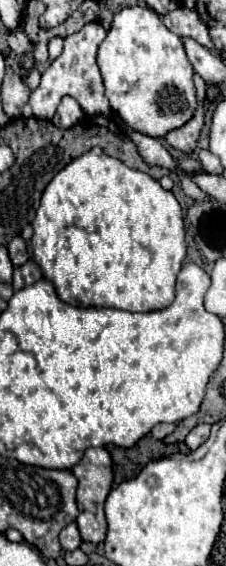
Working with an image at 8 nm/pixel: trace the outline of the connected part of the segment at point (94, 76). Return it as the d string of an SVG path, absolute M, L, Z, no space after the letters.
M100 23L84 25L78 33L68 35L64 39L62 55L44 69L42 83L40 83L38 89L32 91L28 103L22 109L22 115L24 117L52 119L54 111L58 107L58 101L62 101L64 95L70 95L80 103L80 107L82 107L82 111L86 115L102 113L104 117L112 117L112 109L110 109L110 103L108 103L108 99L104 95L104 83L102 83L100 69L98 69L98 63L96 63L96 51L98 51L100 43L104 41L104 37L106 37L106 31L104 31L104 27Z

